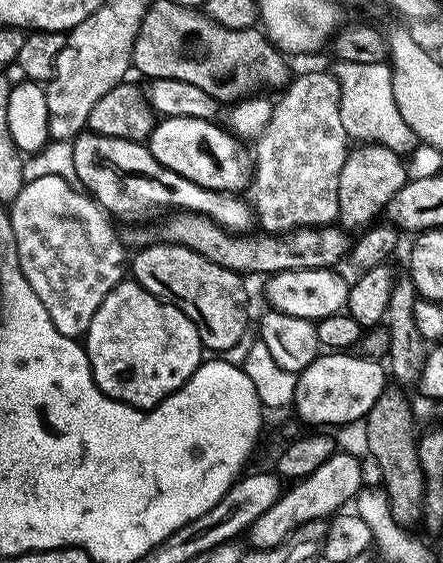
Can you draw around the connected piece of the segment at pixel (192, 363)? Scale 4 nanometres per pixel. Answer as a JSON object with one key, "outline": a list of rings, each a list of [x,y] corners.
{"outline":[[[123,279],[119,285],[112,287],[112,291],[108,291],[104,303],[100,303],[96,315],[92,315],[92,323],[88,327],[86,334],[84,334],[84,348],[86,350],[86,358],[90,360],[90,374],[94,376],[94,381],[100,387],[102,394],[112,398],[113,401],[122,401],[134,409],[143,411],[153,409],[165,397],[172,396],[176,390],[182,388],[184,382],[198,370],[198,366],[204,360],[204,346],[200,335],[196,331],[196,327],[192,323],[192,319],[188,319],[188,315],[184,315],[184,311],[180,311],[176,306],[169,305],[167,301],[161,301],[159,297],[152,295],[144,286],[133,279]]]}

